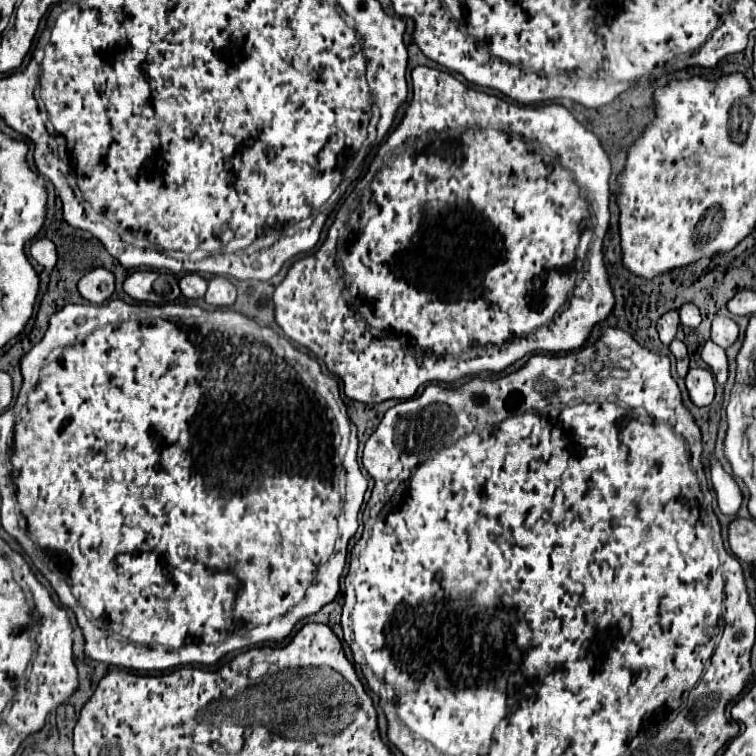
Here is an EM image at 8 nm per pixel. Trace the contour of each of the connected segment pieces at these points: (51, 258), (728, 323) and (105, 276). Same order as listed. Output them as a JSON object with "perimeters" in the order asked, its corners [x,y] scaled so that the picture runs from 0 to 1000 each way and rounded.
{"perimeters":[[[[65,316],[46,319],[41,324],[41,337],[52,351],[57,351],[65,358],[75,351],[75,329],[73,329],[73,321],[65,319]]],[[[946,419],[943,422],[943,430],[940,430],[940,451],[943,454],[962,462],[964,456],[972,454],[975,443],[978,443],[978,433],[970,422],[964,422],[964,419]]],[[[128,353],[110,364],[104,372],[104,388],[120,401],[139,401],[152,385],[152,366],[144,356]]]]}

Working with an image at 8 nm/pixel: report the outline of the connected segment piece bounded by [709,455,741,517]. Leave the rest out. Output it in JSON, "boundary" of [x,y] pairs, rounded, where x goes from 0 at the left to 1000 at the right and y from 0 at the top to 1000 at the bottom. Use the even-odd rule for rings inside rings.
{"boundary":[[[940,602],[938,604],[938,615],[940,615],[940,636],[943,636],[943,647],[948,652],[948,663],[951,663],[951,673],[959,681],[975,681],[978,668],[980,668],[980,649],[972,639],[972,634],[956,623],[954,612]]]}

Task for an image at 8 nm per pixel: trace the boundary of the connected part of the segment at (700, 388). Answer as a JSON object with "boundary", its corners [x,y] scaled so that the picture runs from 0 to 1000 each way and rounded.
{"boundary":[[[925,485],[911,488],[911,493],[906,499],[906,509],[911,517],[911,528],[922,538],[938,536],[946,525],[946,501],[943,501],[940,491],[935,491],[935,488],[925,488]]]}

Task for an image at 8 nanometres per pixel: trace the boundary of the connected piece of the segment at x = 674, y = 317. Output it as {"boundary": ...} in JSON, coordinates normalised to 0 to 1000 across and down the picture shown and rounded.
{"boundary":[[[882,411],[869,425],[869,438],[872,438],[872,448],[877,456],[885,456],[893,448],[896,433],[898,433],[898,414],[896,411]]]}

